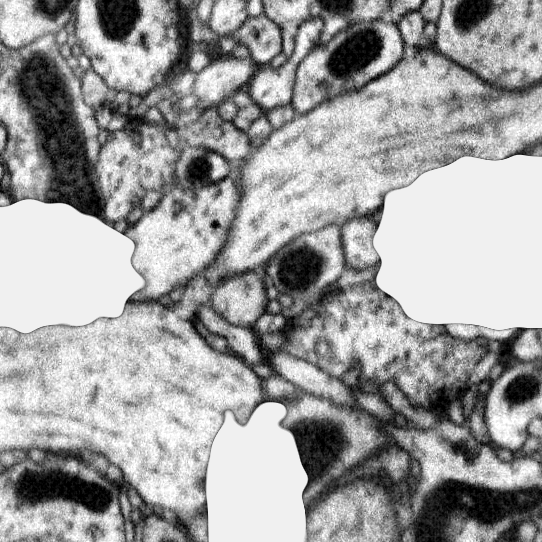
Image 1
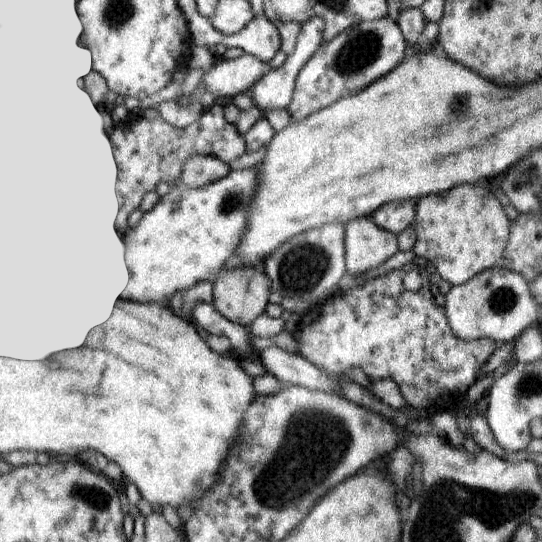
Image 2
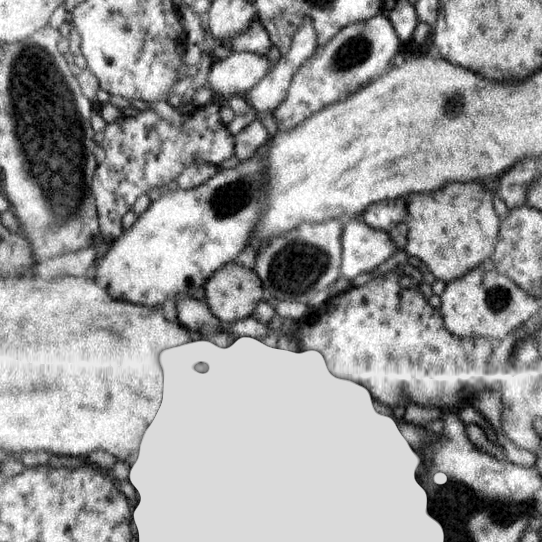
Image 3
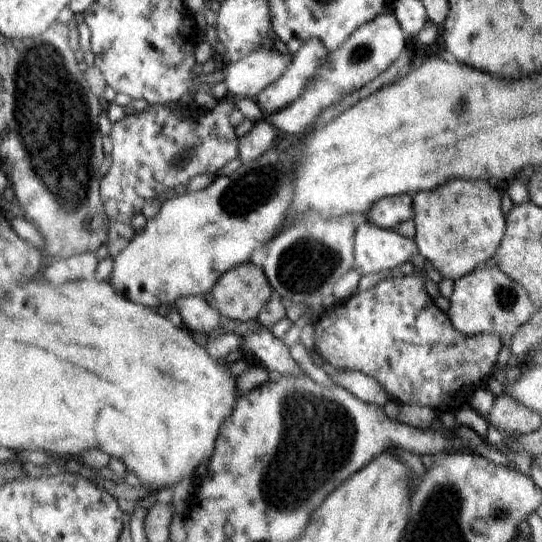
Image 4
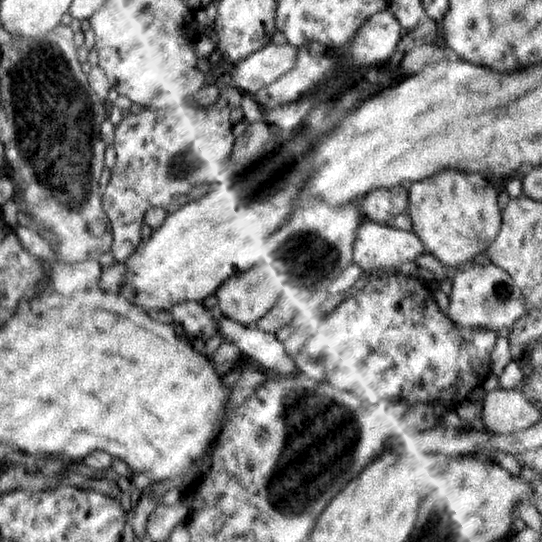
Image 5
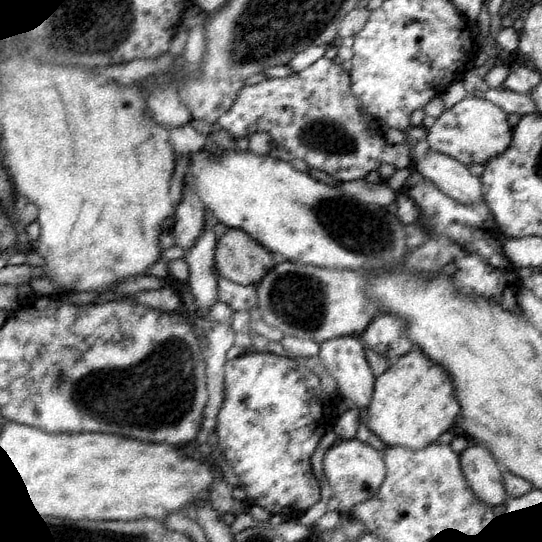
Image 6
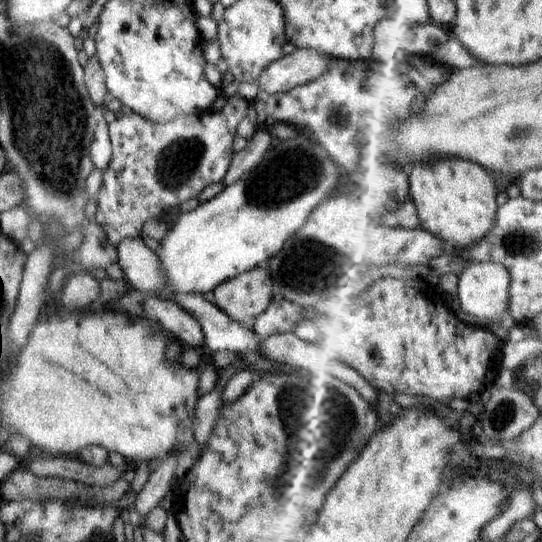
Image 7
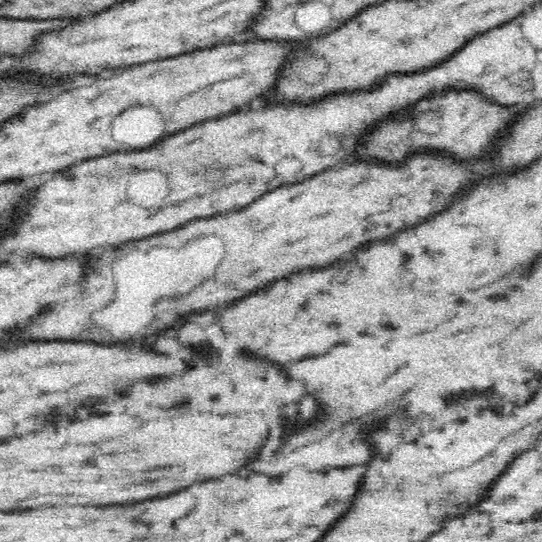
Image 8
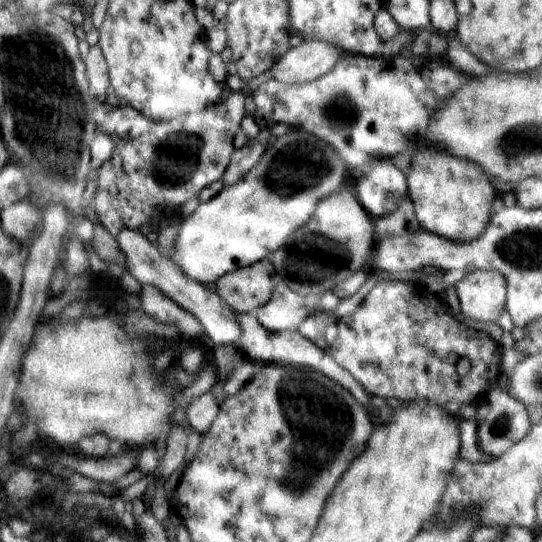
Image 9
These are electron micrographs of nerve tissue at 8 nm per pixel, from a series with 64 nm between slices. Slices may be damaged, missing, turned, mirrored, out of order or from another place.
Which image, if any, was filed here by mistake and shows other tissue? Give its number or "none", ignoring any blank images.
8

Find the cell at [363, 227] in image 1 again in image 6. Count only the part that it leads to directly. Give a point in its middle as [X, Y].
[343, 358]

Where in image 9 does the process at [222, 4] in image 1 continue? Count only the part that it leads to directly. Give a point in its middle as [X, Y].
[258, 31]

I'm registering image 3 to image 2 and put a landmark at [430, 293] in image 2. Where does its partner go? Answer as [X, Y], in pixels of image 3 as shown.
[422, 293]

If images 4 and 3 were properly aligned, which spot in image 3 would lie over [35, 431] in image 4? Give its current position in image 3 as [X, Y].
[43, 431]

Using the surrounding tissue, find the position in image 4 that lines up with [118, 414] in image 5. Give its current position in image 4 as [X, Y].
[115, 410]

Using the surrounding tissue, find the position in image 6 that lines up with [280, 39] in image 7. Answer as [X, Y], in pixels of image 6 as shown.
[483, 161]

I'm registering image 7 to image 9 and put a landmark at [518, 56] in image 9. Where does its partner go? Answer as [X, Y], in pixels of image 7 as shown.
[519, 50]

